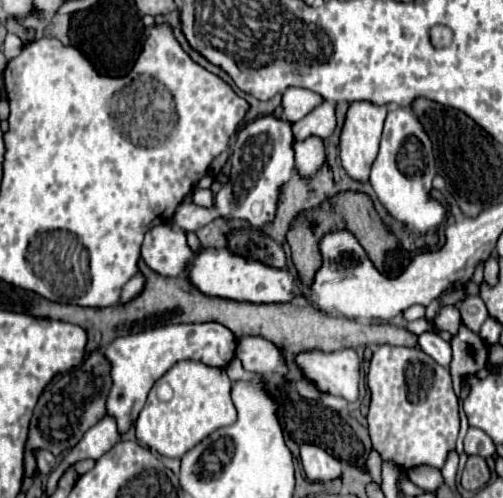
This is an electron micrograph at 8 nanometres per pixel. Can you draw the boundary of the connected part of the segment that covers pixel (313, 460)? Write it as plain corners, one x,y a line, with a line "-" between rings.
301,444
299,452
301,452
303,472
311,482
329,482
341,476
339,460
327,454
323,448
315,444

